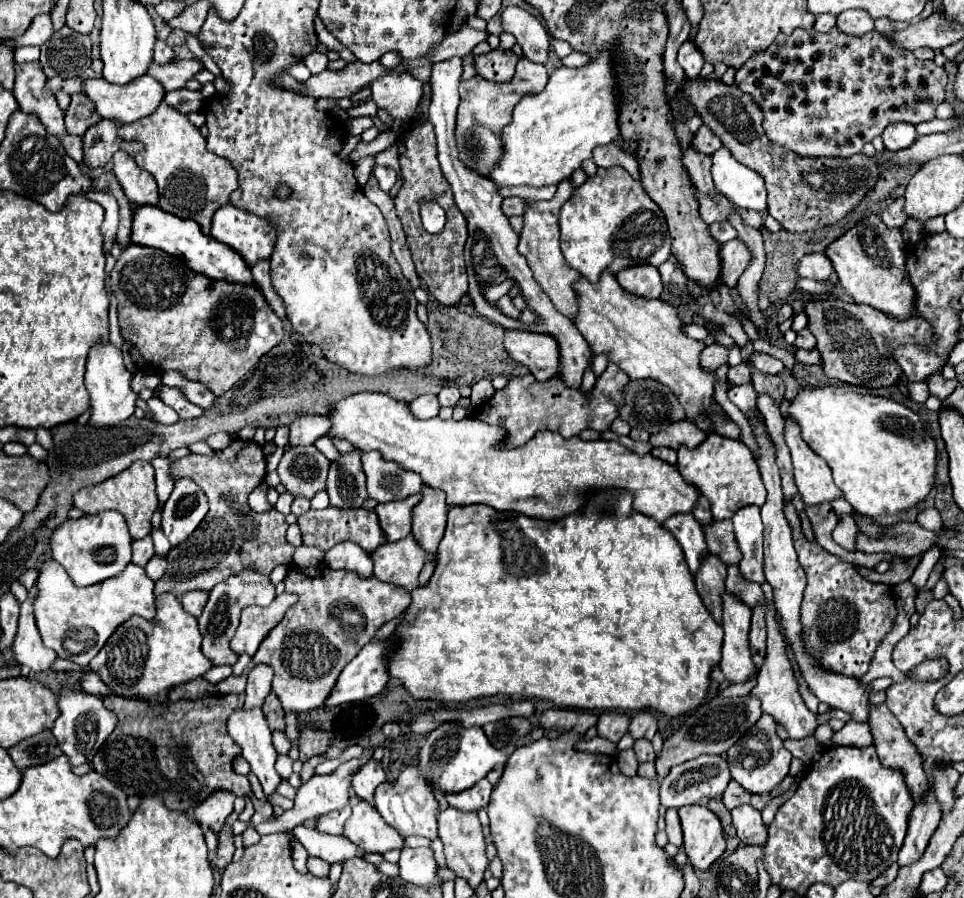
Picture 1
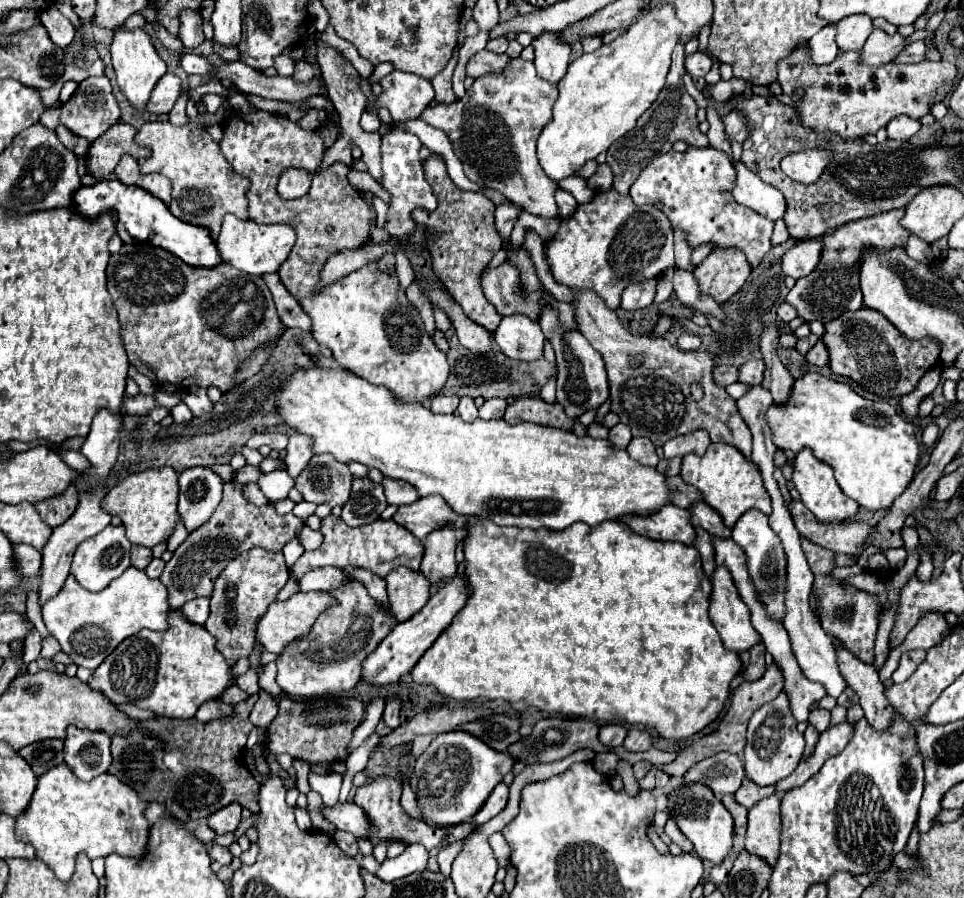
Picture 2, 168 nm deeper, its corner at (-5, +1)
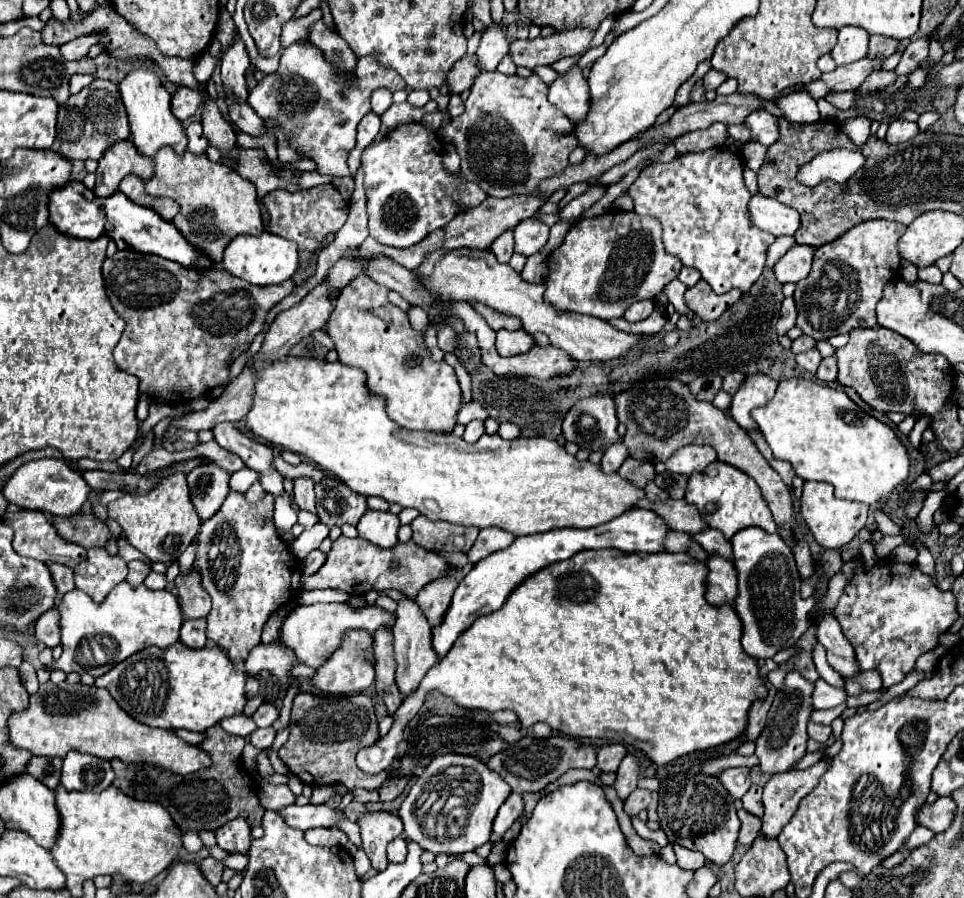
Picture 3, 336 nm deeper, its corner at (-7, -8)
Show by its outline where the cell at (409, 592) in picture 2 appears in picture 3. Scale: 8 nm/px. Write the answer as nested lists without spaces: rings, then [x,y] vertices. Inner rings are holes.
[[[403,597],[397,601],[393,633],[395,633],[395,659],[397,659],[395,681],[397,681],[399,691],[403,695],[409,695],[425,677],[425,673],[437,663],[435,653],[431,653],[431,625],[427,623],[427,617],[423,615],[415,599]]]

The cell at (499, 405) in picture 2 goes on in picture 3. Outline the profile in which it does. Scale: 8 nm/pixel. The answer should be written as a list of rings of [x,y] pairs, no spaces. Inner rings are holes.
[[[503,421],[503,423],[499,423],[499,431],[497,431],[503,439],[513,439],[513,437],[519,437],[521,435],[521,431],[519,431],[519,427],[515,425],[515,423],[509,423],[509,421]]]

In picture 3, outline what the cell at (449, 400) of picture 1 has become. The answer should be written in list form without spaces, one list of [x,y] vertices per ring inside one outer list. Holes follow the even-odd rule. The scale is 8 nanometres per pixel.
[[[471,421],[471,423],[467,423],[467,425],[465,425],[463,439],[465,439],[467,443],[475,443],[475,441],[477,441],[477,437],[481,437],[483,433],[485,433],[483,423],[481,423],[481,421]]]

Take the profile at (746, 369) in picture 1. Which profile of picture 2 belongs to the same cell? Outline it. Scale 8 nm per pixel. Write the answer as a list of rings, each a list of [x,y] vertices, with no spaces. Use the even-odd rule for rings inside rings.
[[[715,366],[713,380],[717,380],[717,384],[725,388],[737,380],[737,368],[735,366]]]

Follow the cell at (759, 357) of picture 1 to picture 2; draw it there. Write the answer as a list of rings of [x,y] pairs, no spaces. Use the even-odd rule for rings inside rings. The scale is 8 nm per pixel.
[[[749,360],[749,362],[739,366],[739,382],[749,384],[749,386],[761,384],[763,372],[765,372],[765,362],[763,360]]]

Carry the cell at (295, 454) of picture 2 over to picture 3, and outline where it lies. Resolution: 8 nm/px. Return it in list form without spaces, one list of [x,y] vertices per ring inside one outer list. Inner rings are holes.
[[[297,477],[293,479],[293,495],[299,509],[315,511],[315,493],[313,493],[313,481],[311,477]]]

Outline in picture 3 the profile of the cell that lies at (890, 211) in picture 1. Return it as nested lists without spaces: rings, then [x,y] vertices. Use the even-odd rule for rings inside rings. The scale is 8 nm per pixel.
[[[875,219],[875,221],[859,223],[847,233],[843,233],[841,237],[837,237],[835,241],[817,247],[811,273],[807,275],[807,279],[799,281],[795,289],[795,305],[799,313],[797,327],[813,339],[829,339],[831,335],[837,335],[837,333],[849,333],[855,327],[875,327],[877,325],[875,305],[881,299],[883,285],[899,277],[901,255],[897,251],[897,241],[903,233],[905,233],[903,223]]]

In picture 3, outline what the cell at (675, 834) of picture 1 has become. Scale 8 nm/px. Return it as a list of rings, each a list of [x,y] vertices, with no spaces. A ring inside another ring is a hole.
[[[673,843],[673,849],[675,849],[675,855],[677,855],[677,865],[683,867],[683,869],[699,869],[705,865],[705,857],[701,853],[695,853],[691,849],[685,849],[681,845],[675,845]]]

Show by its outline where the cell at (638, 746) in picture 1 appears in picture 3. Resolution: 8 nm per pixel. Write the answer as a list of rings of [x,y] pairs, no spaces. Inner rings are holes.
[[[637,787],[627,799],[625,799],[625,811],[631,815],[631,813],[639,813],[643,809],[647,809],[647,805],[651,803],[651,791],[649,789],[641,789]]]

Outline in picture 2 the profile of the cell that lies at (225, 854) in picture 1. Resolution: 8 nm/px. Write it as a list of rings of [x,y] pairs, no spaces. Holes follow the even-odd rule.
[[[213,844],[209,848],[209,856],[211,856],[211,870],[213,872],[219,872],[223,866],[227,866],[233,860],[229,848],[223,848],[223,846],[217,846],[217,844]]]

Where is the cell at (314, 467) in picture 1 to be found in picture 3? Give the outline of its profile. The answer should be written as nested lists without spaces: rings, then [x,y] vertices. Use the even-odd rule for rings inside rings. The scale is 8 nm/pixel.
[[[331,473],[315,483],[315,495],[319,521],[329,527],[343,523],[355,525],[355,521],[359,521],[359,517],[367,511],[365,495],[355,493]]]

